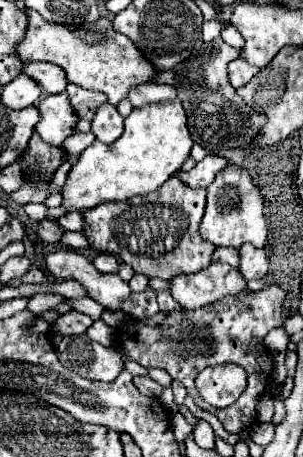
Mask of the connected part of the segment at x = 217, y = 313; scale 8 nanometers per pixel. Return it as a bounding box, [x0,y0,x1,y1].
[118,285,284,433]

